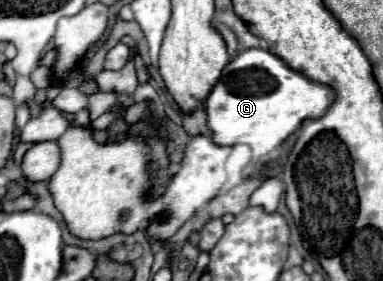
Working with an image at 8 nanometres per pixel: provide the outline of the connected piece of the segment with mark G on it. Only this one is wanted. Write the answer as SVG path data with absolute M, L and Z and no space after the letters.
M245 49L223 69L219 83L205 101L205 111L213 141L219 145L247 143L253 151L253 161L263 161L267 153L293 135L303 121L323 117L333 101L333 87L311 81L271 51Z

